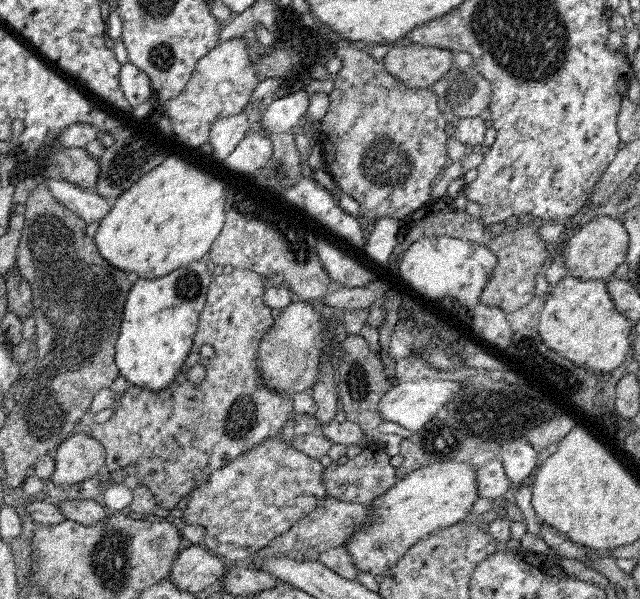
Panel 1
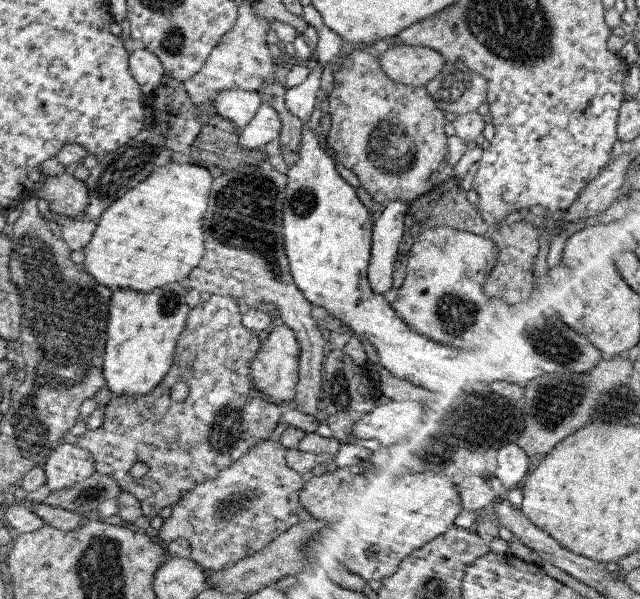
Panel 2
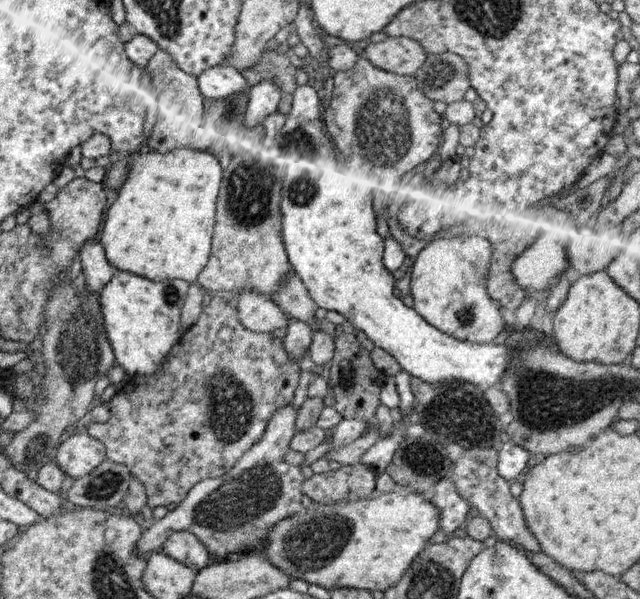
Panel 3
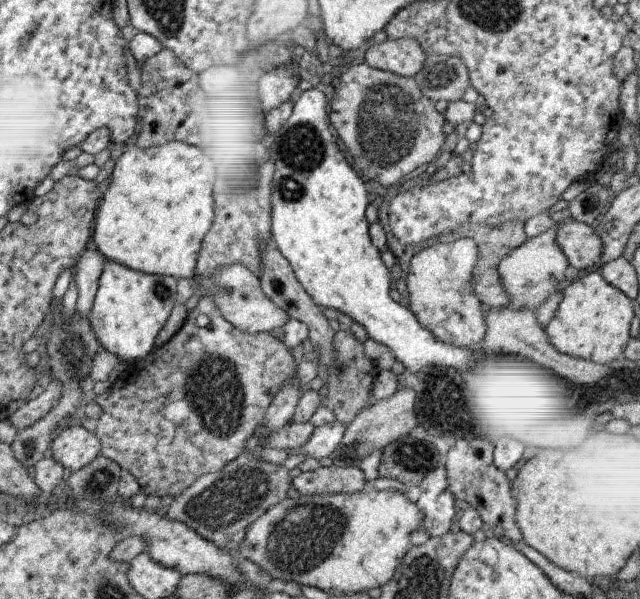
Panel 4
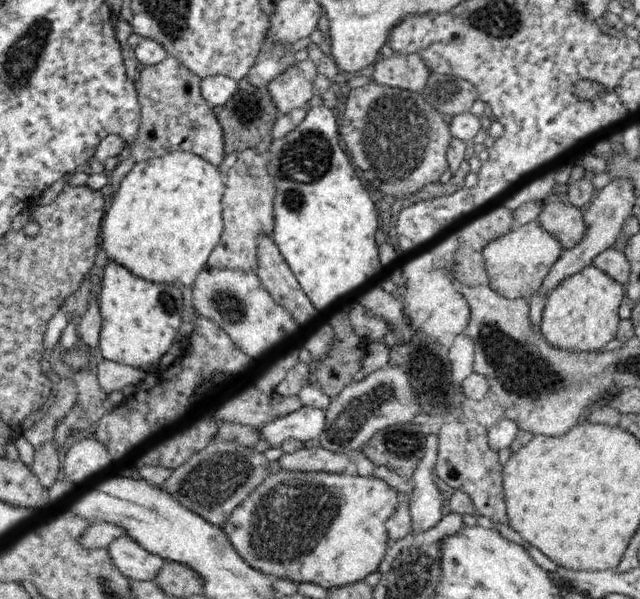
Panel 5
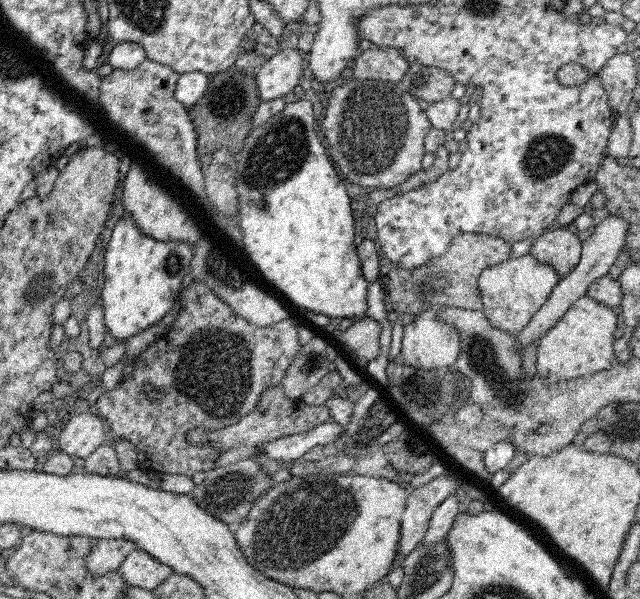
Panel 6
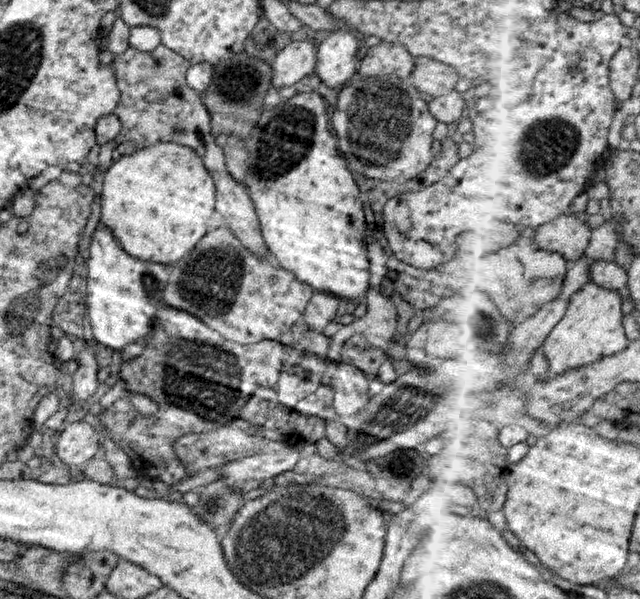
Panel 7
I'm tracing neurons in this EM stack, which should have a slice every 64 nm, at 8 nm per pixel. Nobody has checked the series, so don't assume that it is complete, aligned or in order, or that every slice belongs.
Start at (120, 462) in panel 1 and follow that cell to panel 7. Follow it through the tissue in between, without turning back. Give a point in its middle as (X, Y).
(201, 381)

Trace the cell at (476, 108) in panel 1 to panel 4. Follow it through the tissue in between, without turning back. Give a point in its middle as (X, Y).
(444, 78)

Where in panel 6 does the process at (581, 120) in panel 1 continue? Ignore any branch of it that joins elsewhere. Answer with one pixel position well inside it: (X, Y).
(502, 28)

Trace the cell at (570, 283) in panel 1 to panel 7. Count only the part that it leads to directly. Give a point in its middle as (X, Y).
(593, 329)

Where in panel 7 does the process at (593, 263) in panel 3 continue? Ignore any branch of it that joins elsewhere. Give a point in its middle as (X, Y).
(567, 235)

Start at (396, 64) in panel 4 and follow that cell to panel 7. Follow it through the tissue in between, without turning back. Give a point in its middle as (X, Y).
(386, 59)

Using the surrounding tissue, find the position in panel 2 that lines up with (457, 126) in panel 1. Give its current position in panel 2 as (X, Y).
(459, 123)

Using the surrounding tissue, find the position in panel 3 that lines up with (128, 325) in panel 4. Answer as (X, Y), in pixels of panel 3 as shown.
(134, 327)

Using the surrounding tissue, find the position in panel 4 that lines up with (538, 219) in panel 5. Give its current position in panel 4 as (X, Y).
(548, 235)

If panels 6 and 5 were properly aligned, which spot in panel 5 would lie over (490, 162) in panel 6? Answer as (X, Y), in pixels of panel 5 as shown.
(509, 172)

